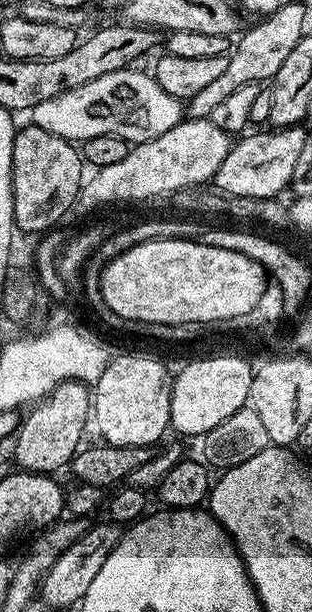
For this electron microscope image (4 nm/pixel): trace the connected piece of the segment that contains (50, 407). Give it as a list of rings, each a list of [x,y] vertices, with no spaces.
[[[65,381],[55,386],[44,400],[34,404],[29,411],[29,414],[24,414],[16,431],[16,464],[29,473],[56,474],[56,469],[61,469],[64,465],[66,468],[72,462],[82,444],[85,420],[88,422],[91,417],[90,386],[81,384],[80,381]]]

